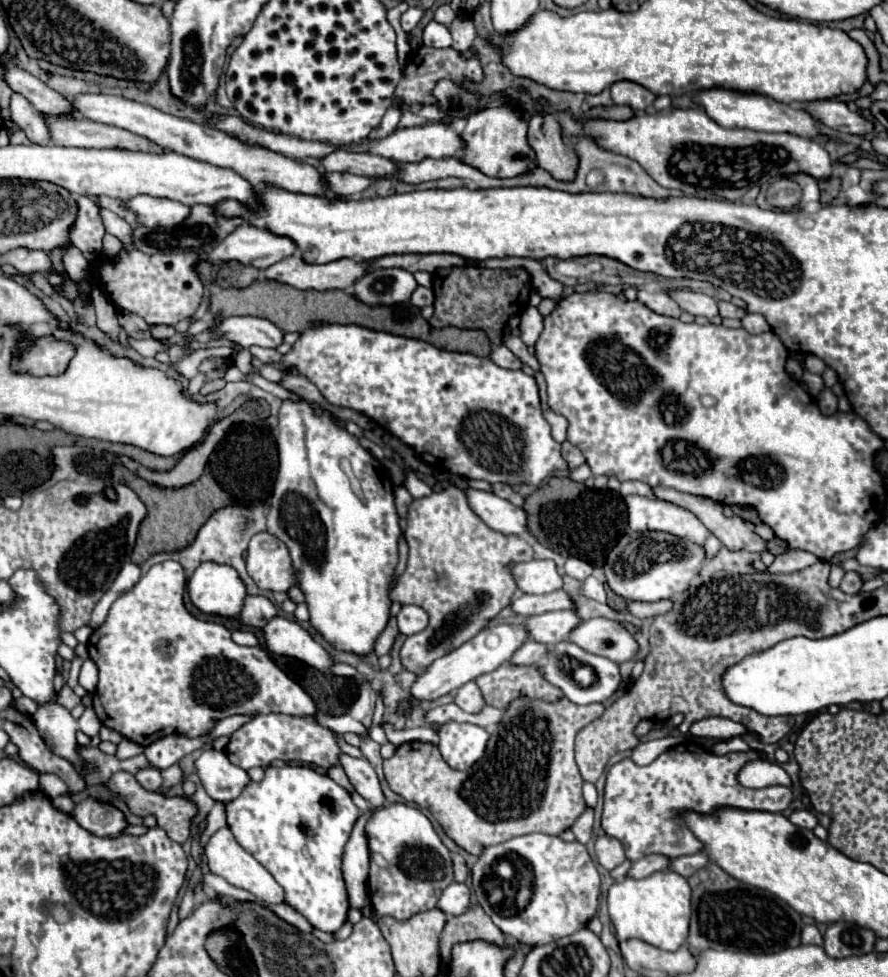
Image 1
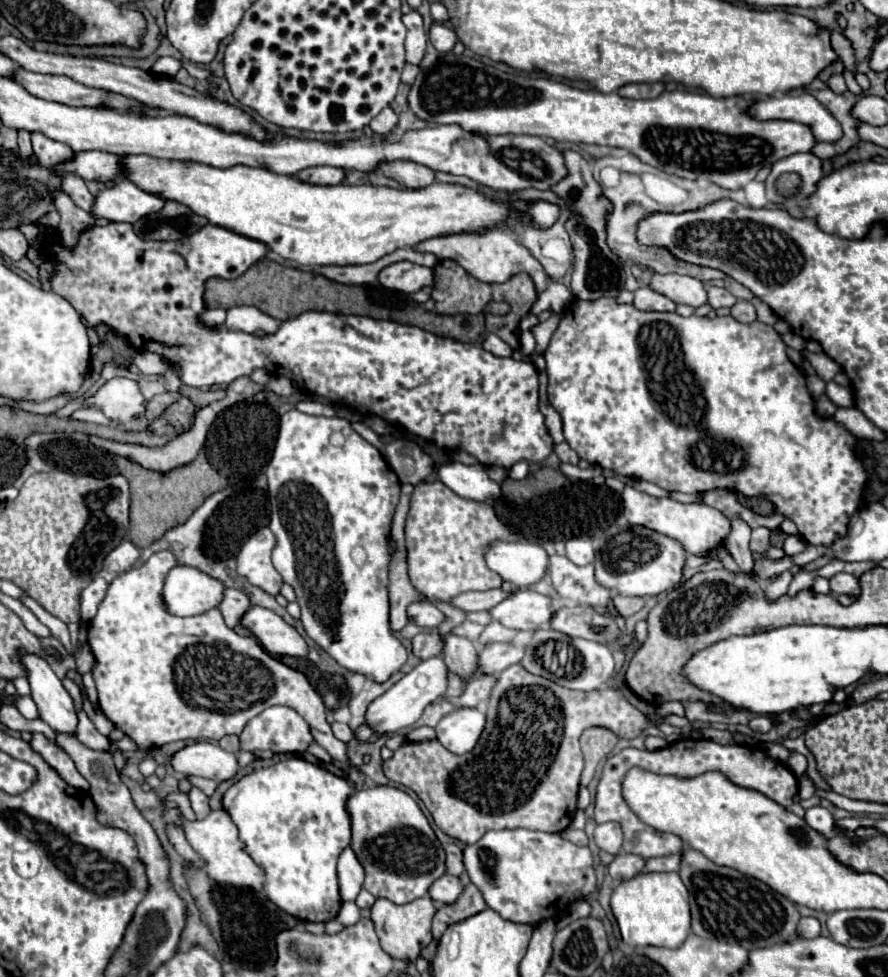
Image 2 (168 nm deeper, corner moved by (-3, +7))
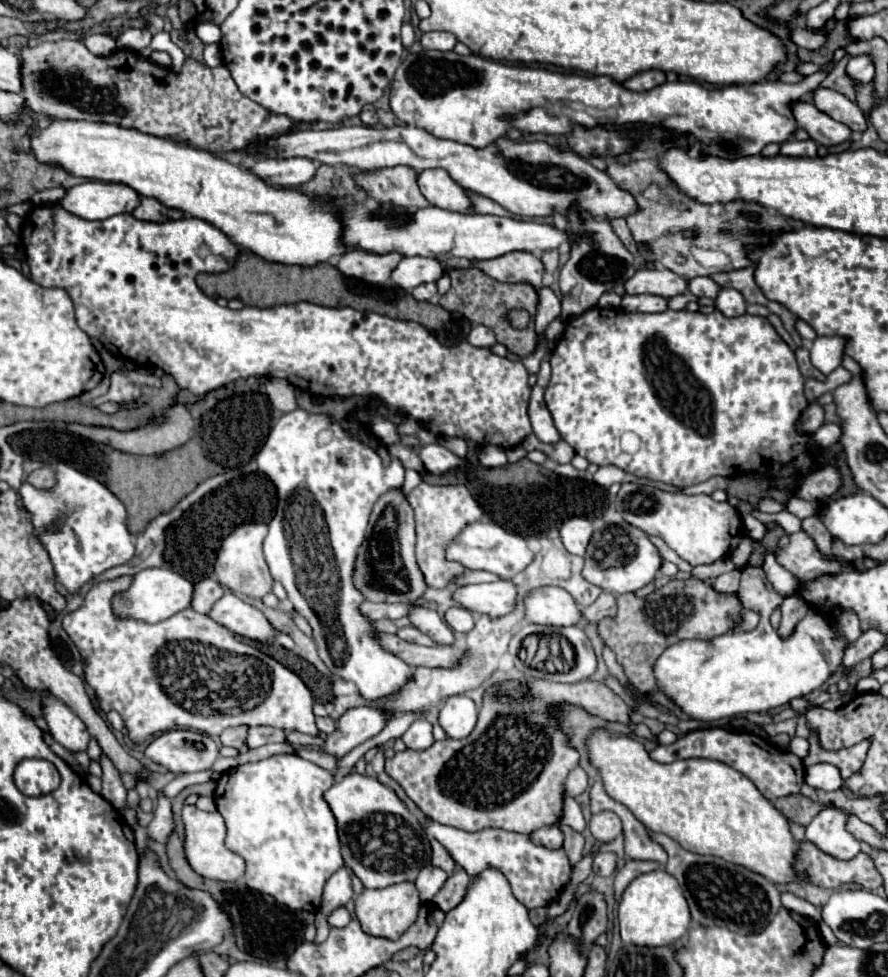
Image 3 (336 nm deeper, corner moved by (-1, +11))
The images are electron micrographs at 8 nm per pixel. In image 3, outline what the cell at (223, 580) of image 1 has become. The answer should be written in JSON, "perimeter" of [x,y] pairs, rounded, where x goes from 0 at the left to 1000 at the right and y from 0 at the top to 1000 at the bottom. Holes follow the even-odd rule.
{"perimeter":[[[167,581],[151,590],[144,606],[128,612],[128,626],[137,633],[155,633],[162,637],[180,637],[207,622],[214,622],[218,610],[218,596],[205,592],[205,588],[187,581]]]}

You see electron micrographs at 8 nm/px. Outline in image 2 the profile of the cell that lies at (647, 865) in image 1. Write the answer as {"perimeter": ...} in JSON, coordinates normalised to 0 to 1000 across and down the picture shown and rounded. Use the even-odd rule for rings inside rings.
{"perimeter":[[[698,872],[691,876],[689,884],[685,886],[685,893],[691,901],[700,903],[700,901],[707,901],[707,899],[714,899],[723,888],[725,888],[725,878],[721,876],[714,876],[714,874],[705,874],[705,872]]]}

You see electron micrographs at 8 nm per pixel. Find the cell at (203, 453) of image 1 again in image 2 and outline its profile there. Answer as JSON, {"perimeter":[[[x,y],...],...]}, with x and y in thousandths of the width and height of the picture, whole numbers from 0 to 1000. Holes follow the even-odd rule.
{"perimeter":[[[250,409],[250,411],[239,411],[239,414],[234,414],[232,418],[221,420],[216,438],[209,440],[209,442],[205,442],[205,444],[200,444],[200,446],[196,446],[187,456],[167,459],[167,456],[158,456],[158,454],[137,454],[137,452],[128,452],[128,450],[117,450],[117,448],[110,448],[110,446],[104,446],[104,454],[106,454],[106,456],[113,456],[113,459],[117,459],[117,461],[122,461],[122,463],[126,463],[126,465],[146,469],[149,473],[153,473],[153,475],[158,475],[158,477],[162,477],[162,479],[167,479],[167,481],[191,483],[194,479],[200,479],[200,477],[205,477],[205,475],[212,475],[212,473],[216,473],[216,471],[221,469],[223,461],[227,459],[227,454],[230,454],[230,450],[232,450],[232,446],[234,446],[234,440],[236,440],[236,436],[239,436],[241,428],[243,428],[252,418],[255,418],[255,411]]]}

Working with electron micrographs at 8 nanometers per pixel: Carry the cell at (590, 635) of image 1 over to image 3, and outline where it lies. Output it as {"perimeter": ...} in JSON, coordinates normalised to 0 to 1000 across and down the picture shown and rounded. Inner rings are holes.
{"perimeter":[[[615,600],[592,612],[592,635],[617,641],[653,641],[655,622],[633,602]]]}

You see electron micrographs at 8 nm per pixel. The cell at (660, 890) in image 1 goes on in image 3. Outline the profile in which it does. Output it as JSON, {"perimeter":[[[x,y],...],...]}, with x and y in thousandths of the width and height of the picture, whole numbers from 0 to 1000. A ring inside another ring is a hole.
{"perimeter":[[[736,890],[721,895],[705,907],[696,925],[696,942],[698,958],[705,966],[752,968],[775,956],[777,931],[773,927],[773,919],[768,915],[768,909],[764,907],[764,901],[755,899],[750,890]]]}

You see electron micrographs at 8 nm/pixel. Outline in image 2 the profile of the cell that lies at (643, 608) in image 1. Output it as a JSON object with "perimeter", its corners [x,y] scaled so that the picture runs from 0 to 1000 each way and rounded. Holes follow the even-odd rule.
{"perimeter":[[[694,608],[694,610],[689,612],[689,616],[691,616],[691,622],[696,624],[696,628],[698,628],[700,633],[707,633],[707,631],[716,628],[718,624],[723,624],[727,614],[725,614],[725,612],[707,612],[707,610]]]}

